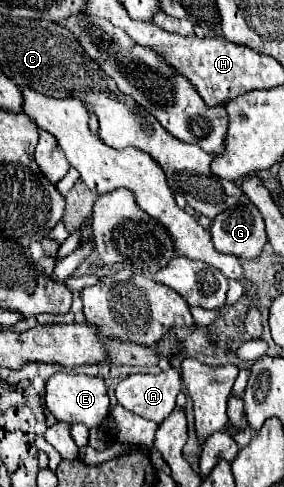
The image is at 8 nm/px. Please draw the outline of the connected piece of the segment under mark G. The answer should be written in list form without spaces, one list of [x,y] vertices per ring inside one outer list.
[[[253,202],[237,204],[217,214],[211,224],[213,244],[223,254],[257,258],[267,242],[263,218]]]

